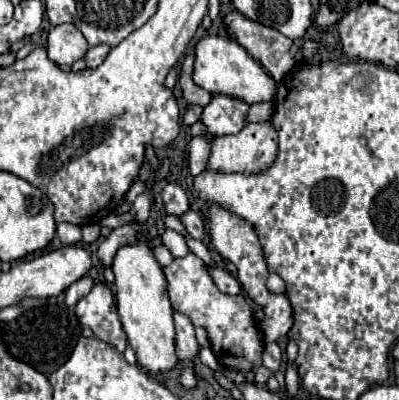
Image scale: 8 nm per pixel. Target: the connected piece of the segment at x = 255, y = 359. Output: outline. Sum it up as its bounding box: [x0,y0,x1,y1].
[164,252,264,384]

